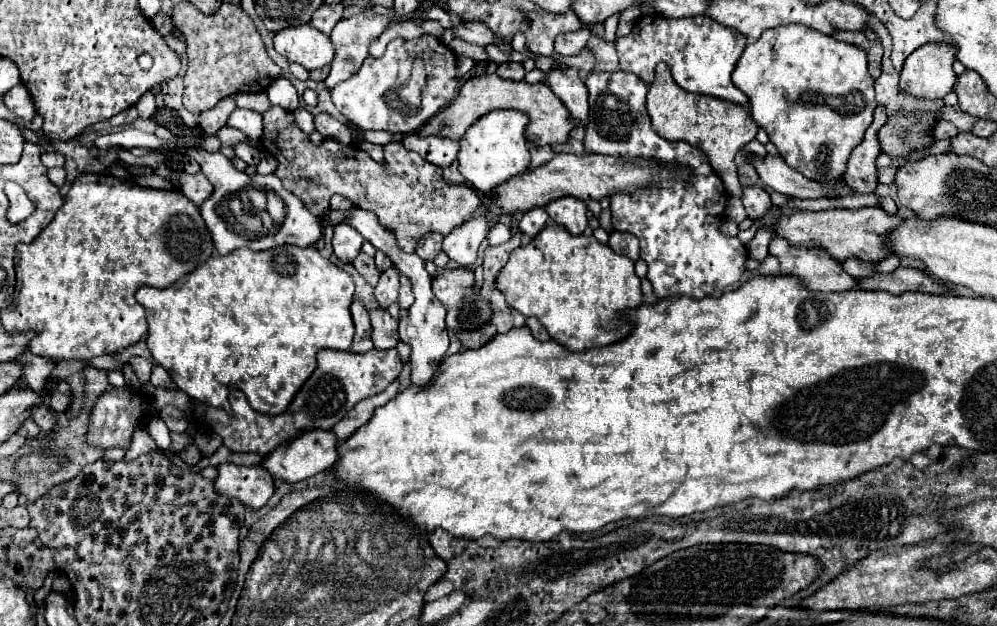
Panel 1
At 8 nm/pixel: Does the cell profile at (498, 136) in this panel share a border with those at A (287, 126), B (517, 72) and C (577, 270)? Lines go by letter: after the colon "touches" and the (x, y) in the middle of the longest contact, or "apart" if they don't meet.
A: touches (474, 189)
B: apart
C: apart

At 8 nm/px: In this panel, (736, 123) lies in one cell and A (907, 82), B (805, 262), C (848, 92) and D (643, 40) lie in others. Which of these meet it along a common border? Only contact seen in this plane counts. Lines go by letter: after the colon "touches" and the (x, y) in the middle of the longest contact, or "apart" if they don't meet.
A: apart
B: apart
C: touches (752, 118)
D: touches (691, 91)

